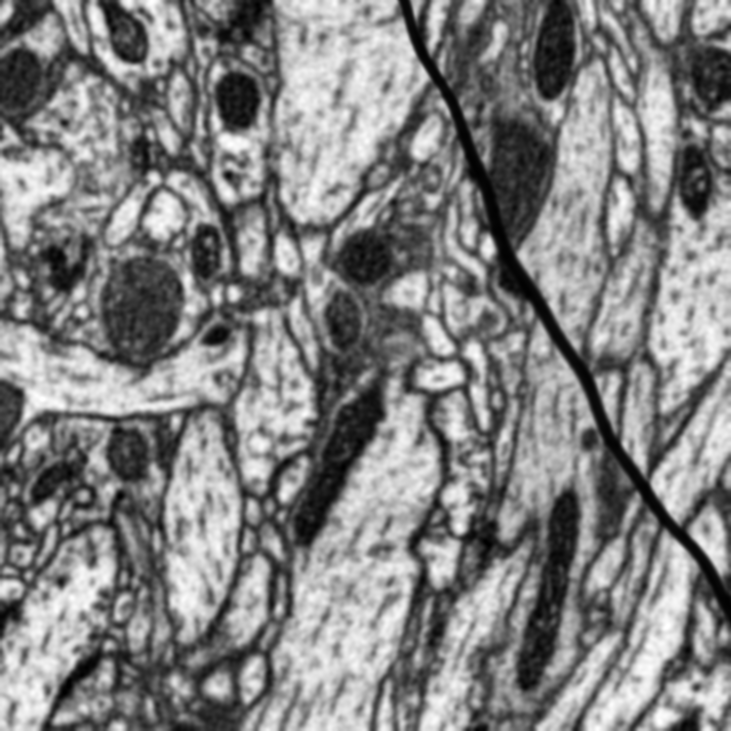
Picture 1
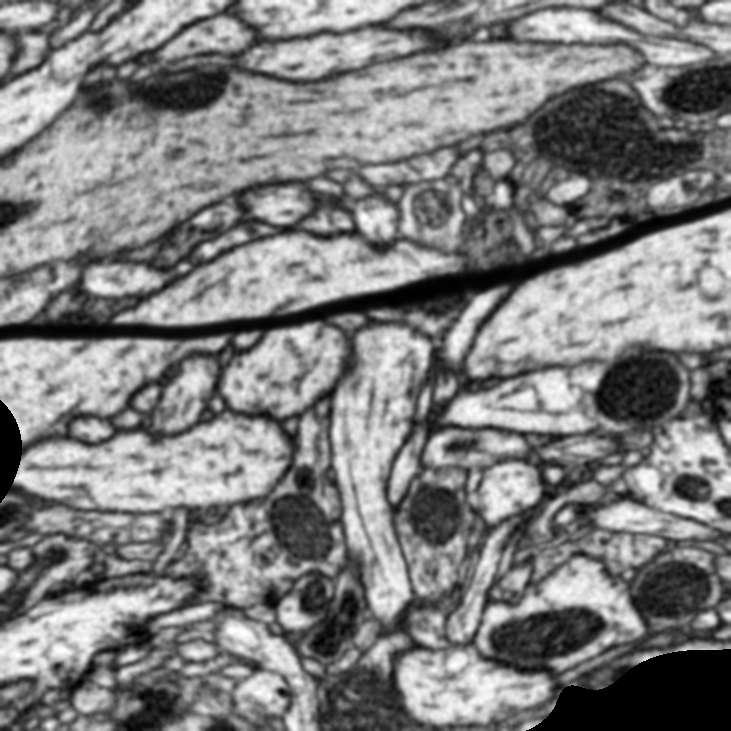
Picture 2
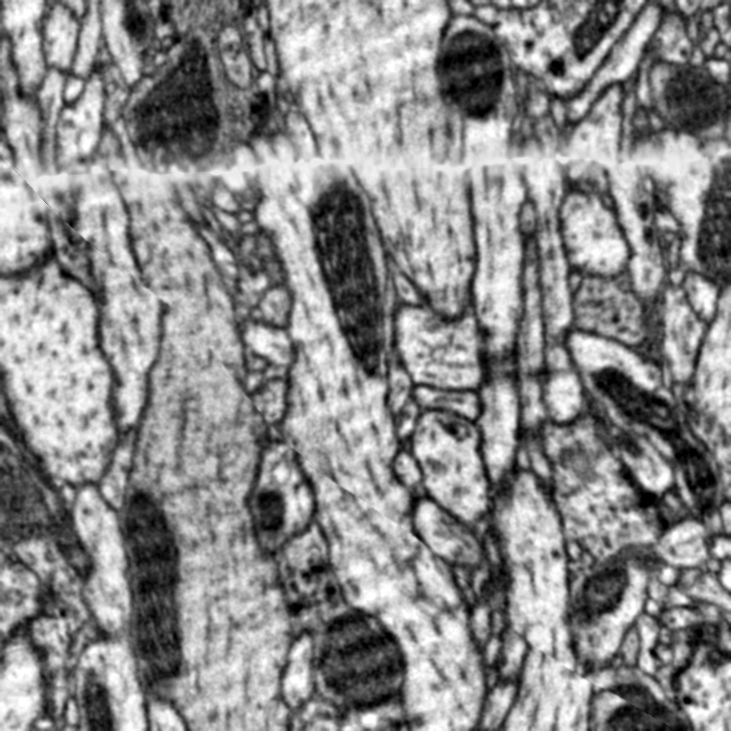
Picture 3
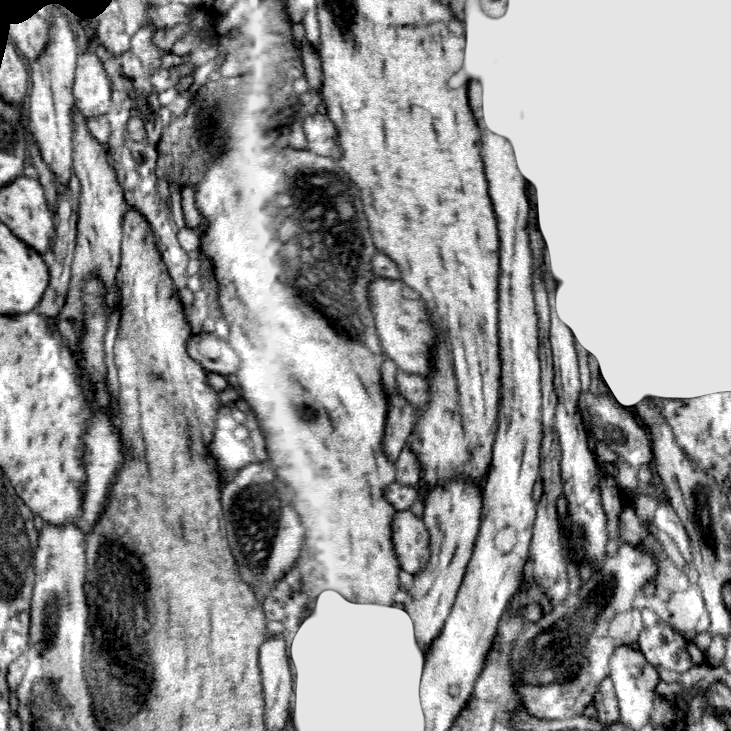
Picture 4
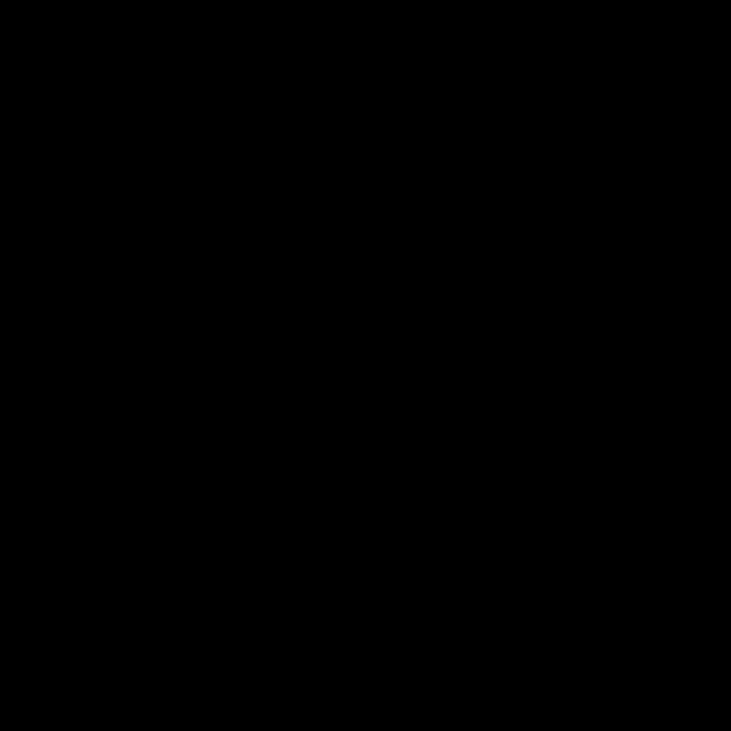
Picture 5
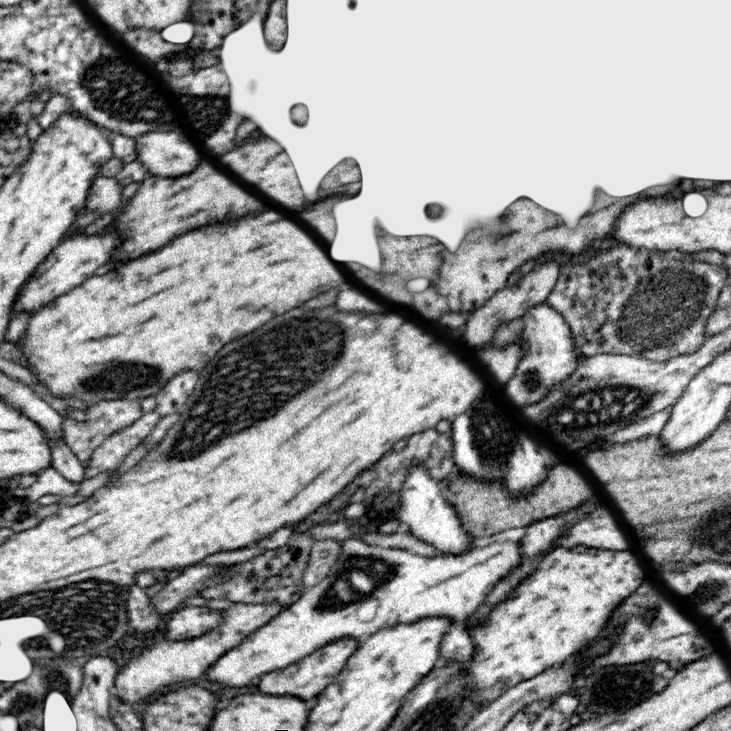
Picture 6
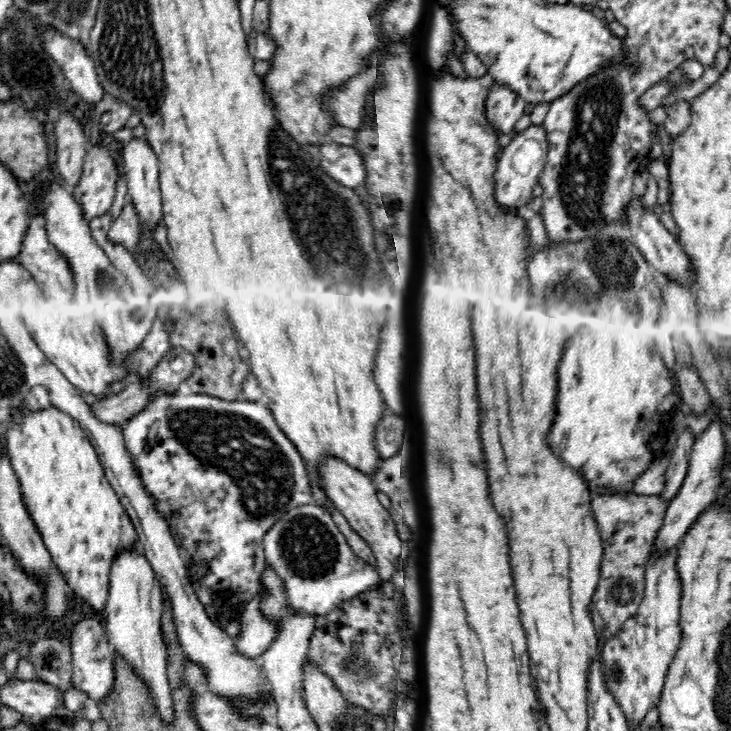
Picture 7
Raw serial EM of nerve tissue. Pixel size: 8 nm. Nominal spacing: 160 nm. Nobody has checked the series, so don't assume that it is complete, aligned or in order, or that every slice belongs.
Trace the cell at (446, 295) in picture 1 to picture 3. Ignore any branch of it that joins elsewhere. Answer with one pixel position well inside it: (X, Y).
(276, 307)

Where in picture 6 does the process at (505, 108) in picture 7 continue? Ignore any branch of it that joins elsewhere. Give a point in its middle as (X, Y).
(105, 195)

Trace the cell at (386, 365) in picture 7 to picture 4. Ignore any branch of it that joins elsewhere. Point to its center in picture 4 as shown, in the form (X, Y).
(405, 333)

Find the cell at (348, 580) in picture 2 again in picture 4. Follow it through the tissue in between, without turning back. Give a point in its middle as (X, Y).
(696, 500)

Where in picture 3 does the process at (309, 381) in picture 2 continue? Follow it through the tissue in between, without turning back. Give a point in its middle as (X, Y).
(453, 469)

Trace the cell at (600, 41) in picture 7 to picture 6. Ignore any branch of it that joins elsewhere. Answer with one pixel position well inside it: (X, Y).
(31, 211)

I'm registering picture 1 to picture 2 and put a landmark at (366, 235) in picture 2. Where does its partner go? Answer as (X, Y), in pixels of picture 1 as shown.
(462, 383)

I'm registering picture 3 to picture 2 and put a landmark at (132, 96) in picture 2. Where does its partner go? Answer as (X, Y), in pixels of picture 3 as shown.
(157, 594)

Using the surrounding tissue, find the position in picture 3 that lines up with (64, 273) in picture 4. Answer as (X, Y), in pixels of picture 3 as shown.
(80, 252)

